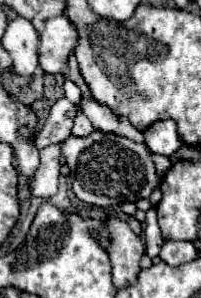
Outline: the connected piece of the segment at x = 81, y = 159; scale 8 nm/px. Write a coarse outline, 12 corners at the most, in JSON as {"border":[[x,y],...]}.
{"border":[[68,135],[72,191],[98,207],[160,187],[144,143]]}

